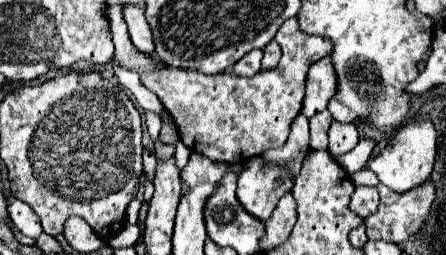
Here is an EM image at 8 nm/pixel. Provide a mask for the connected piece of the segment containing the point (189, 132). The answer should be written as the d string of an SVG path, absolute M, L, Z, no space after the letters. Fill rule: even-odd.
M296 18L282 24L276 32L276 42L282 48L278 66L268 72L258 72L252 78L236 76L232 72L206 76L194 70L160 66L154 72L140 72L140 80L160 98L178 126L180 140L192 152L214 162L238 164L264 150L280 148L286 142L290 124L302 110L308 68L332 52L332 42L328 38L304 34L298 28Z

